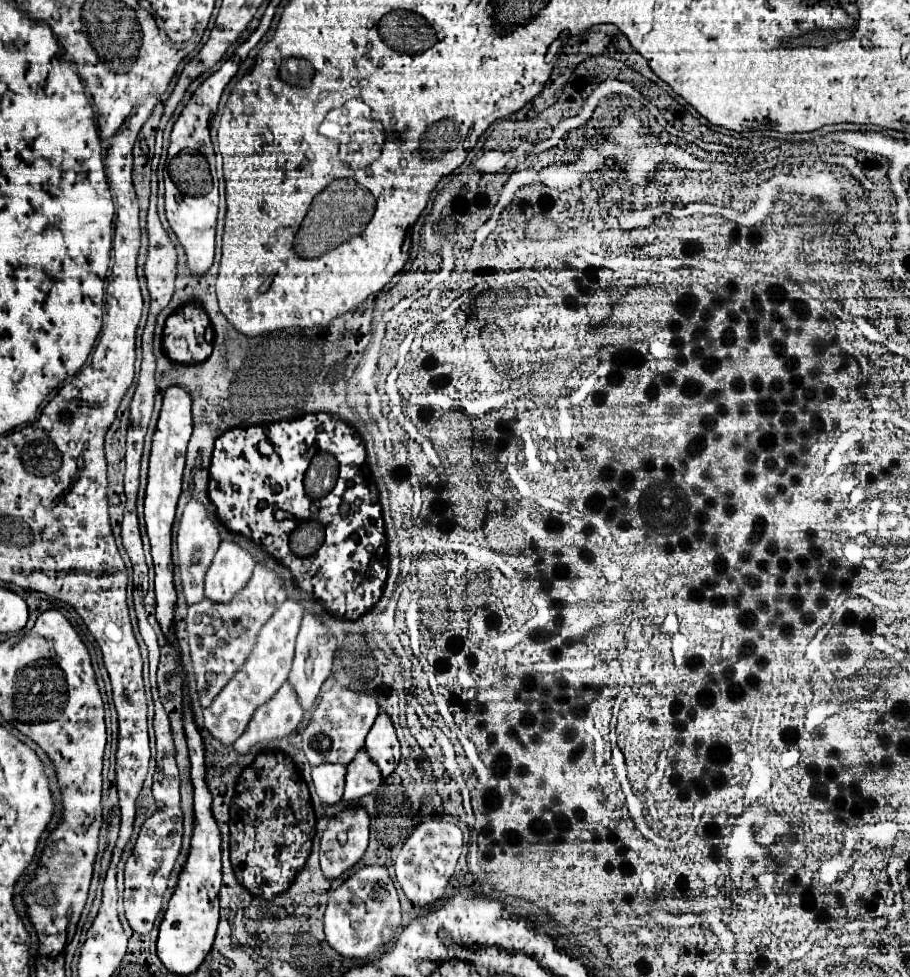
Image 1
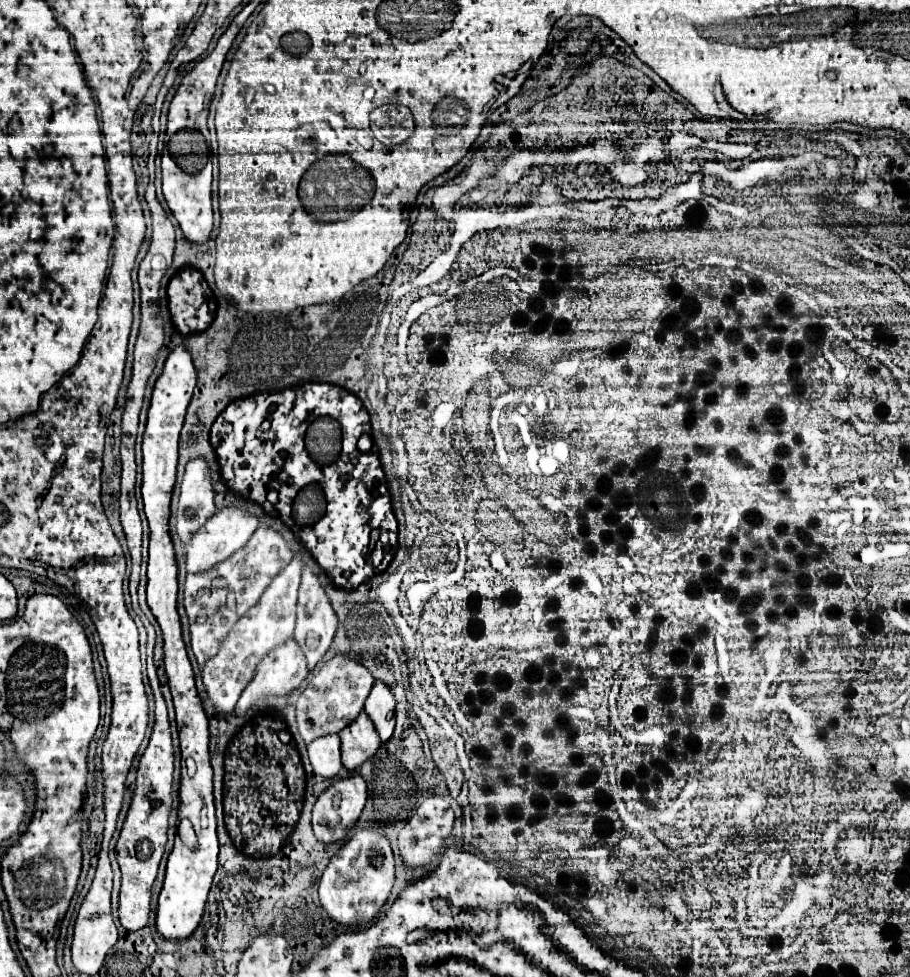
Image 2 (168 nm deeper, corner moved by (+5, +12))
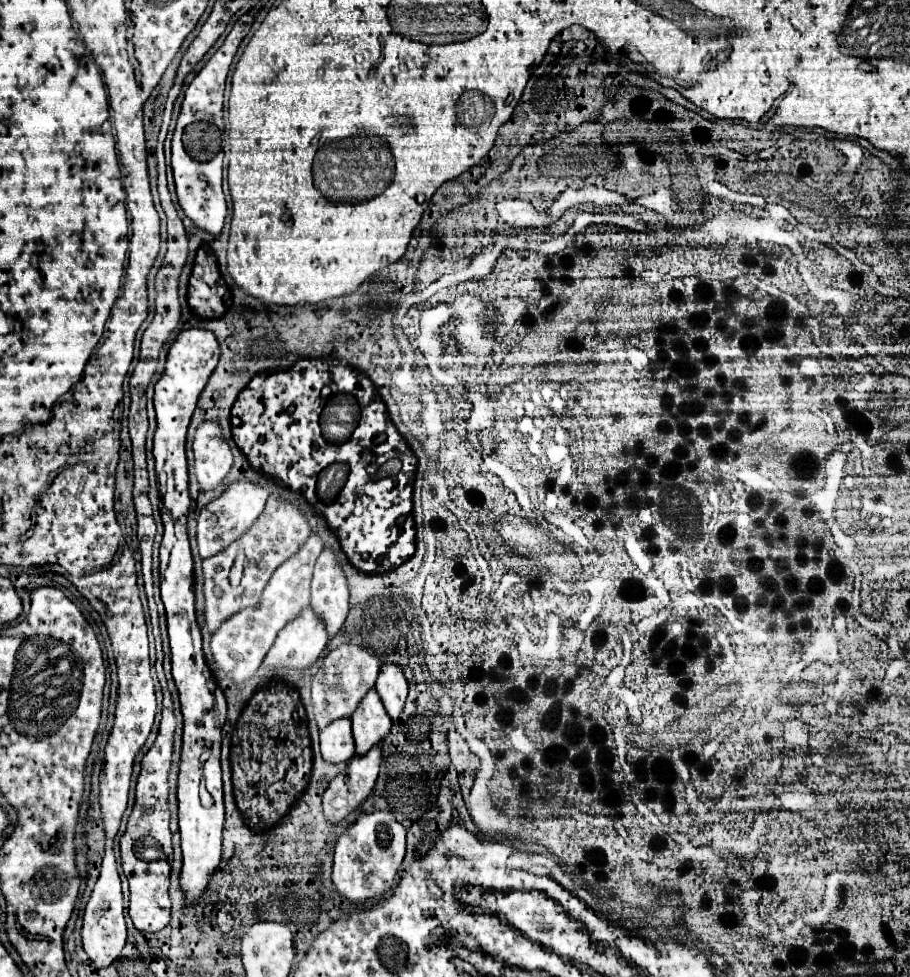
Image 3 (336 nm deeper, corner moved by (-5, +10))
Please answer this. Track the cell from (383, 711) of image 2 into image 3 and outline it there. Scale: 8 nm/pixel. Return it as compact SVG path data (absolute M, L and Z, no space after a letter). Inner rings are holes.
M384 663L380 667L380 675L378 675L374 687L376 687L388 715L392 717L392 721L398 721L398 717L404 709L406 693L408 693L408 683L406 683L406 677L404 677L404 671L400 669L400 665Z

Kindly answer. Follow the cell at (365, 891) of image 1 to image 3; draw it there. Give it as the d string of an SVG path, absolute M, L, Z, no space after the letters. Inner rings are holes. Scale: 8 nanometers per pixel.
M372 811L360 815L346 831L338 837L334 849L332 881L336 889L352 903L364 903L368 899L380 899L396 883L398 869L404 859L406 829L390 811Z

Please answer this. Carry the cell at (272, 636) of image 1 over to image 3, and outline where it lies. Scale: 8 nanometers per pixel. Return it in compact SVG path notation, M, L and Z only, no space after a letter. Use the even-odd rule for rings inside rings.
M310 535L308 541L300 547L296 555L286 559L270 577L268 585L262 591L260 603L256 607L246 607L244 611L238 611L232 615L232 619L226 619L216 633L212 635L212 653L216 667L228 673L228 677L236 683L242 685L246 679L250 679L260 663L264 661L264 655L274 643L274 637L278 635L280 627L284 627L290 619L296 617L296 613L306 605L306 599L310 599L310 579L312 579L312 567L322 553L324 543L320 541L318 535Z

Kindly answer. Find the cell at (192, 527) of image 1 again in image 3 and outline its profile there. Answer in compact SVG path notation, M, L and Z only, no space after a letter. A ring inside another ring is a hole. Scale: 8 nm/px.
M200 423L194 435L194 457L194 469L202 489L214 491L232 467L232 451L218 423Z

